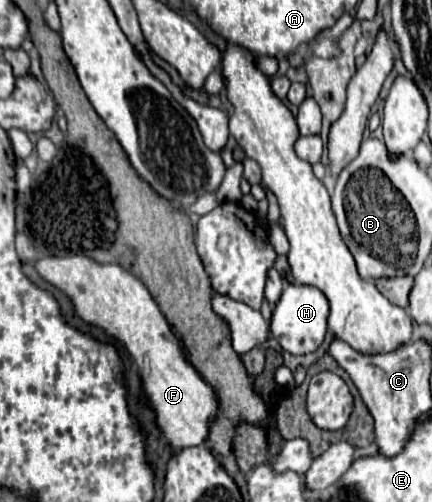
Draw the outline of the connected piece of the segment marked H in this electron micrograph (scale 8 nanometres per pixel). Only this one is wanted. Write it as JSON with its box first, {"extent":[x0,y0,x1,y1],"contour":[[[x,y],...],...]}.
{"extent":[270,285,330,355],"contour":[[[286,285],[280,301],[274,307],[274,315],[270,321],[272,337],[282,345],[284,351],[292,355],[314,353],[324,343],[328,331],[328,315],[330,305],[328,299],[322,295],[322,291],[308,285]]]}

